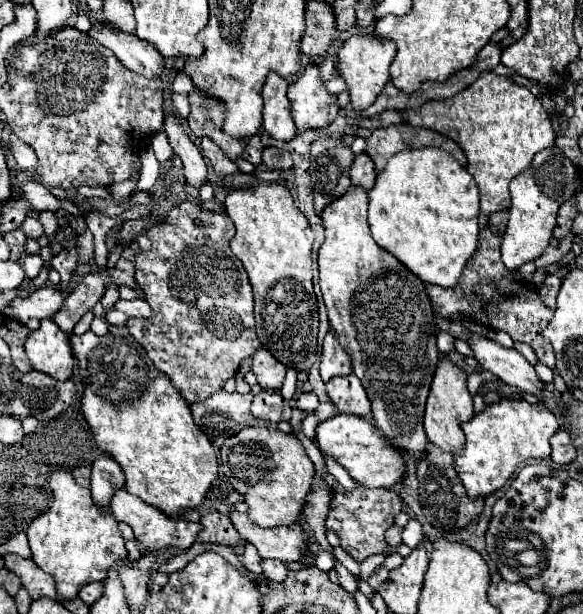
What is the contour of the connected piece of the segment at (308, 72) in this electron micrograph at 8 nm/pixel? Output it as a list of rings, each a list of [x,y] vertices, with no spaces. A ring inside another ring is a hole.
[[[308,65],[298,81],[288,87],[288,99],[298,135],[308,129],[328,127],[338,117],[336,95],[326,93],[316,65]]]

